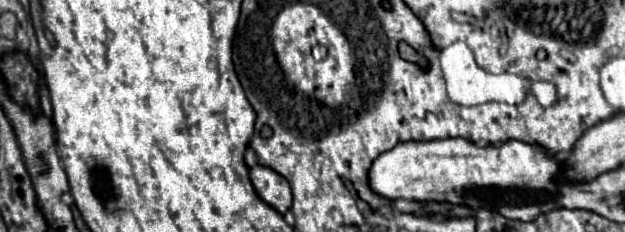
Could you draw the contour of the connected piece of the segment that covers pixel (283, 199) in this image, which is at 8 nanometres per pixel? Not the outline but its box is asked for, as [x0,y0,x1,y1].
[250,164,292,214]

